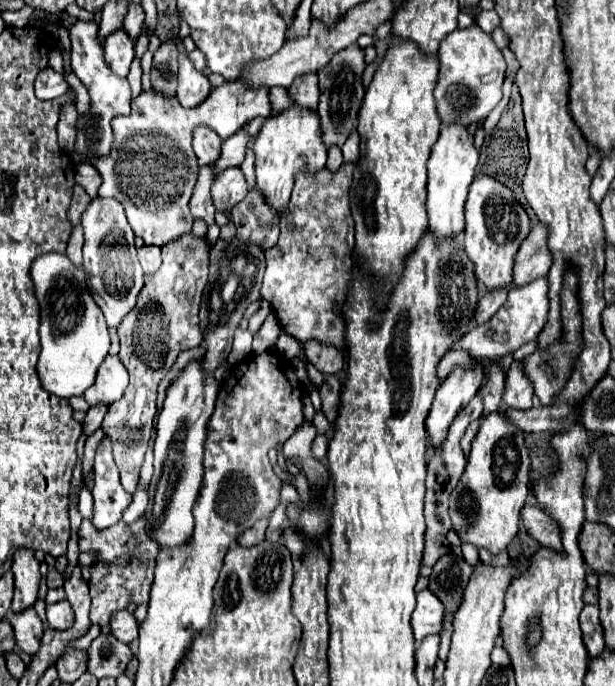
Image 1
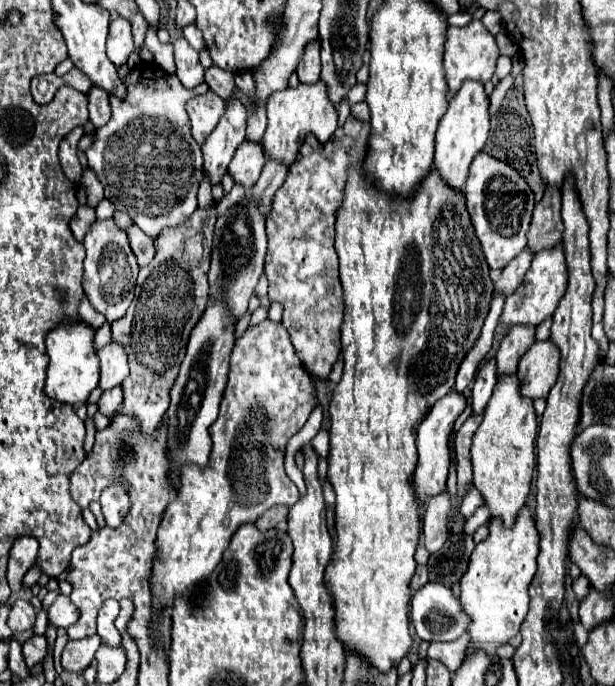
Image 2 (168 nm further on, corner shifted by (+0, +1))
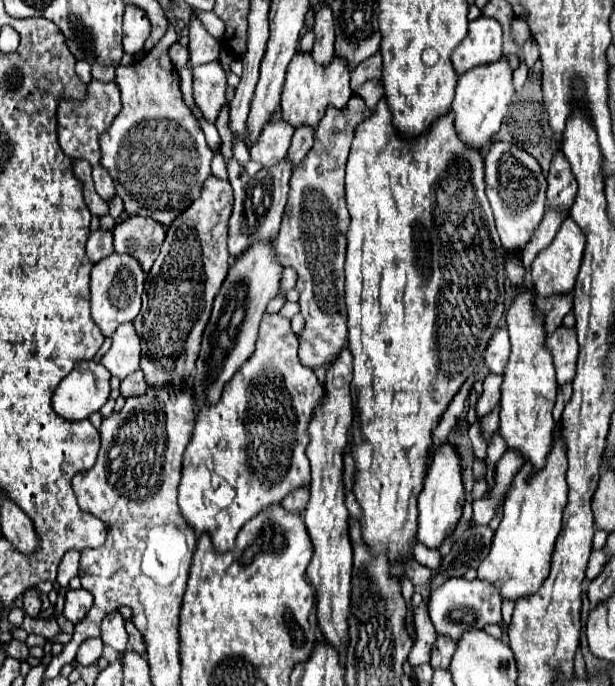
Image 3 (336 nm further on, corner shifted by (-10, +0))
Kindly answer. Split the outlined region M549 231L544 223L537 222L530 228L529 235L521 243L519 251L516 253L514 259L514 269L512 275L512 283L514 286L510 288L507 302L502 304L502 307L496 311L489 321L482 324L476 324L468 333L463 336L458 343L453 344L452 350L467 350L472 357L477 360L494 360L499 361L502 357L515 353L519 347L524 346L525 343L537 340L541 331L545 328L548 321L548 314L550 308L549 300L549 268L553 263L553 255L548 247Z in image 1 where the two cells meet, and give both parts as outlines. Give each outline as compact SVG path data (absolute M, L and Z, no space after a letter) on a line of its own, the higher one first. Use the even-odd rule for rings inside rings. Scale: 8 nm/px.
M537 222L521 243L514 259L512 283L521 287L534 279L549 274L553 255L548 247L549 231L544 223Z
M547 276L538 277L521 287L513 286L510 288L507 302L502 304L491 319L486 323L473 326L458 343L453 344L452 350L467 350L477 360L499 361L502 357L515 353L525 343L538 339L548 321L549 308Z

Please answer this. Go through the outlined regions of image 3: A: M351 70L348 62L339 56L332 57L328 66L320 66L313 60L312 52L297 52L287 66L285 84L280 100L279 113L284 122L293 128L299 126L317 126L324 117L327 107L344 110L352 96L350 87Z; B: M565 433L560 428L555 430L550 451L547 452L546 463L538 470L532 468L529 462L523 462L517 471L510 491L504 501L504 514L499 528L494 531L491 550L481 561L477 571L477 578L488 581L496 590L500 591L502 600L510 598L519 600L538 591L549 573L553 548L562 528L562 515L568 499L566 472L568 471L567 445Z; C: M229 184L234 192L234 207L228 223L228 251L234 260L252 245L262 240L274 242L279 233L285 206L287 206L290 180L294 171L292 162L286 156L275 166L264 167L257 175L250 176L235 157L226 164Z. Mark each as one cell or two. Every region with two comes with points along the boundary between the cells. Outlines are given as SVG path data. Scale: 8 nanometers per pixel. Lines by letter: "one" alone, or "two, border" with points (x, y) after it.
A: one
B: one
C: one

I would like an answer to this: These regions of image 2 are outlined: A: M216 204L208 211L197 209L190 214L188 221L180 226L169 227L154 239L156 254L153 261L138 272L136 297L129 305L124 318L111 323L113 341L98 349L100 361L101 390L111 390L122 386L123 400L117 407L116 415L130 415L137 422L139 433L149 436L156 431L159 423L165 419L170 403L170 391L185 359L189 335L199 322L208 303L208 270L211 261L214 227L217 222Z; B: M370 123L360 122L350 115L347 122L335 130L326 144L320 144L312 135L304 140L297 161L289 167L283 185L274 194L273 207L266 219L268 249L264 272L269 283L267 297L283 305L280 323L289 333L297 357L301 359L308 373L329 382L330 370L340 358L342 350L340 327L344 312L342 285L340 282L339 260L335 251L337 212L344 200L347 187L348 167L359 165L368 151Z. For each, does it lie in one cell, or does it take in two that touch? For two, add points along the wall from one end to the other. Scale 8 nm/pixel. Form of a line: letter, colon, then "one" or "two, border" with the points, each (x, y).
A: two, border (113, 341), (118, 342), (123, 347), (127, 357), (129, 373), (122, 382), (122, 385)
B: one

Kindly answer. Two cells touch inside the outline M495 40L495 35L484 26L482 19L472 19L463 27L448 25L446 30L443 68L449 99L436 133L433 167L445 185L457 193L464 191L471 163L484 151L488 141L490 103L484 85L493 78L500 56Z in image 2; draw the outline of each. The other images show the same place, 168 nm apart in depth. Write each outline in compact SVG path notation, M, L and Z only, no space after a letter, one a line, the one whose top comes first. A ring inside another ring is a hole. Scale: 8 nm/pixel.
M482 19L471 20L467 26L456 27L448 25L444 45L443 68L448 86L448 97L453 97L461 88L463 82L470 80L483 85L490 82L495 74L495 64L500 56L495 35L484 26Z
M467 80L457 94L448 99L448 108L442 116L435 138L434 165L439 177L451 190L464 191L471 163L484 151L490 131L489 98L483 83Z

